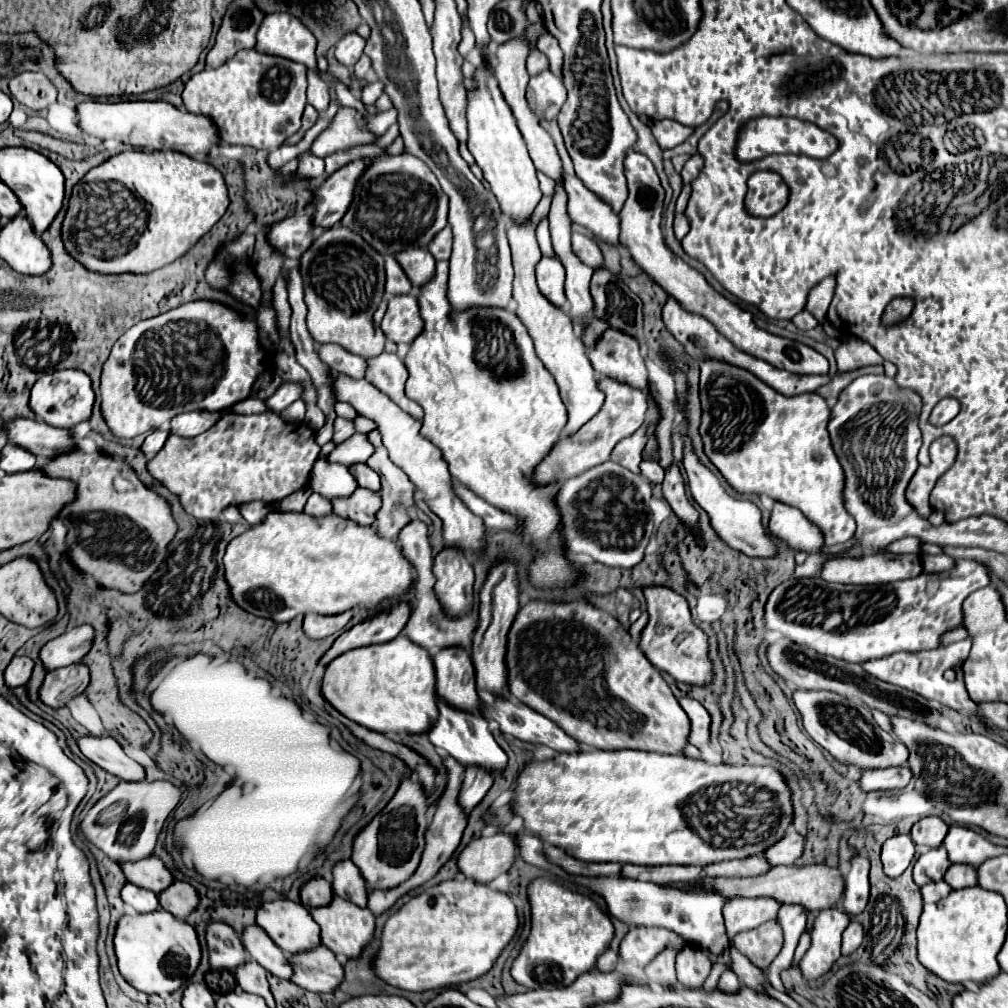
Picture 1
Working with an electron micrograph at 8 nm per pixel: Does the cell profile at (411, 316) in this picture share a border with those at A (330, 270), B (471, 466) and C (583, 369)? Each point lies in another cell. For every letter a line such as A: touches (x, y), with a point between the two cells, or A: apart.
A: touches (383, 333)
B: touches (421, 318)
C: apart

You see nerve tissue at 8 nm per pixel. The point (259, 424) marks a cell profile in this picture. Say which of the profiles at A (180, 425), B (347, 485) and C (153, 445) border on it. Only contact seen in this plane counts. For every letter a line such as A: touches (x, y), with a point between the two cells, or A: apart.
A: touches (197, 434)
B: touches (311, 471)
C: touches (160, 448)

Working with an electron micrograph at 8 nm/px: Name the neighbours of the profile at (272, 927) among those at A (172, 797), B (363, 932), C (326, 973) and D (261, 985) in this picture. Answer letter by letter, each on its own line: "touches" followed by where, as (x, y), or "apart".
A: apart
B: touches (317, 924)
C: touches (303, 950)
D: apart

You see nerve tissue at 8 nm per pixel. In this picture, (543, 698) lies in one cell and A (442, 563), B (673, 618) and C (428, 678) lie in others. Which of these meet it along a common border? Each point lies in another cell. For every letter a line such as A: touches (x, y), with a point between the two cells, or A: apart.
A: apart
B: touches (647, 658)
C: apart

